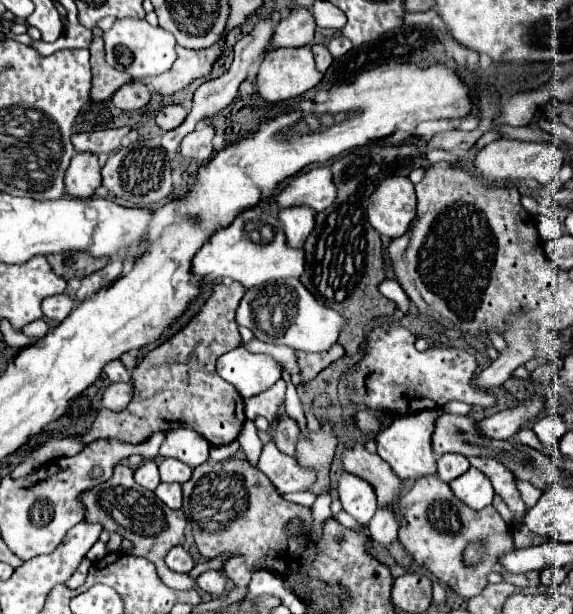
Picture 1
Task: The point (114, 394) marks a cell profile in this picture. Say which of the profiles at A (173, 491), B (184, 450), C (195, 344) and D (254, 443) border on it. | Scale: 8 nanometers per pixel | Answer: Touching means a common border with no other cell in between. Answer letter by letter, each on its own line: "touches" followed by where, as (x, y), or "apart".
A: apart
B: apart
C: touches (125, 405)
D: apart

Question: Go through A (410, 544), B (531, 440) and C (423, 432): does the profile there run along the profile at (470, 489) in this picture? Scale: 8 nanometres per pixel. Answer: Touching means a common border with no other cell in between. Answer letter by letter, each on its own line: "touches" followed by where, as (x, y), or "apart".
A: touches (464, 502)
B: apart
C: apart

